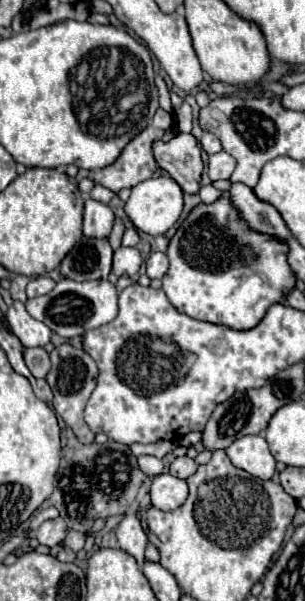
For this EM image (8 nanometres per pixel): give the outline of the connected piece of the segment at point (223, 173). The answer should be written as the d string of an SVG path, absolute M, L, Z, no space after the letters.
M219 151L219 153L211 155L209 157L209 177L211 177L211 181L229 179L231 173L235 171L235 165L237 165L237 161L225 151Z

